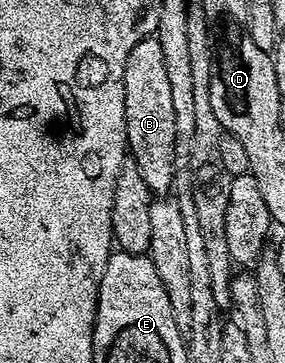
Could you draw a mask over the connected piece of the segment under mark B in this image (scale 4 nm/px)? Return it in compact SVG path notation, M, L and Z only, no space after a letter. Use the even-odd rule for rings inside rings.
M156 36L135 43L131 55L127 55L127 67L123 71L123 107L127 119L128 156L139 167L152 193L168 194L175 179L175 107L171 103L171 82L167 76L167 62L163 60L163 47L159 47Z

